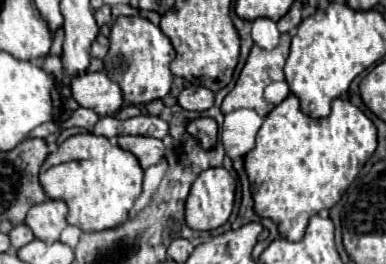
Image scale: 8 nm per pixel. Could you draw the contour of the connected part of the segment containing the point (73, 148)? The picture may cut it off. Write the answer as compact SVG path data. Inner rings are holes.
M94 133L68 137L40 169L46 195L62 199L68 205L68 223L82 231L104 231L126 221L130 207L142 193L142 177L144 171L132 153Z

